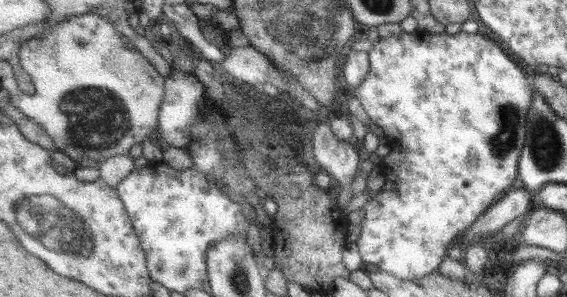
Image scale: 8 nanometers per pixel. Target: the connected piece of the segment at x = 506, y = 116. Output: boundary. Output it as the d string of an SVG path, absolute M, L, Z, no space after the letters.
M415 30L414 33L401 31L399 35L379 37L376 43L371 44L371 49L367 53L369 64L367 74L363 78L362 84L359 84L352 93L361 103L370 123L379 126L379 129L390 141L390 153L382 158L382 166L379 167L385 180L381 190L374 193L373 197L364 204L360 223L361 234L356 243L359 254L368 267L391 273L401 280L421 278L439 268L443 257L447 256L449 248L456 243L458 236L474 225L478 216L483 214L485 209L496 200L497 194L507 190L511 186L511 182L517 178L518 159L525 142L526 111L532 98L532 92L535 90L529 84L529 78L525 78L526 74L521 72L521 68L513 60L509 60L509 56L497 46L495 39L491 42L479 34L469 34L463 31L455 34L445 32L427 34L421 30Z

